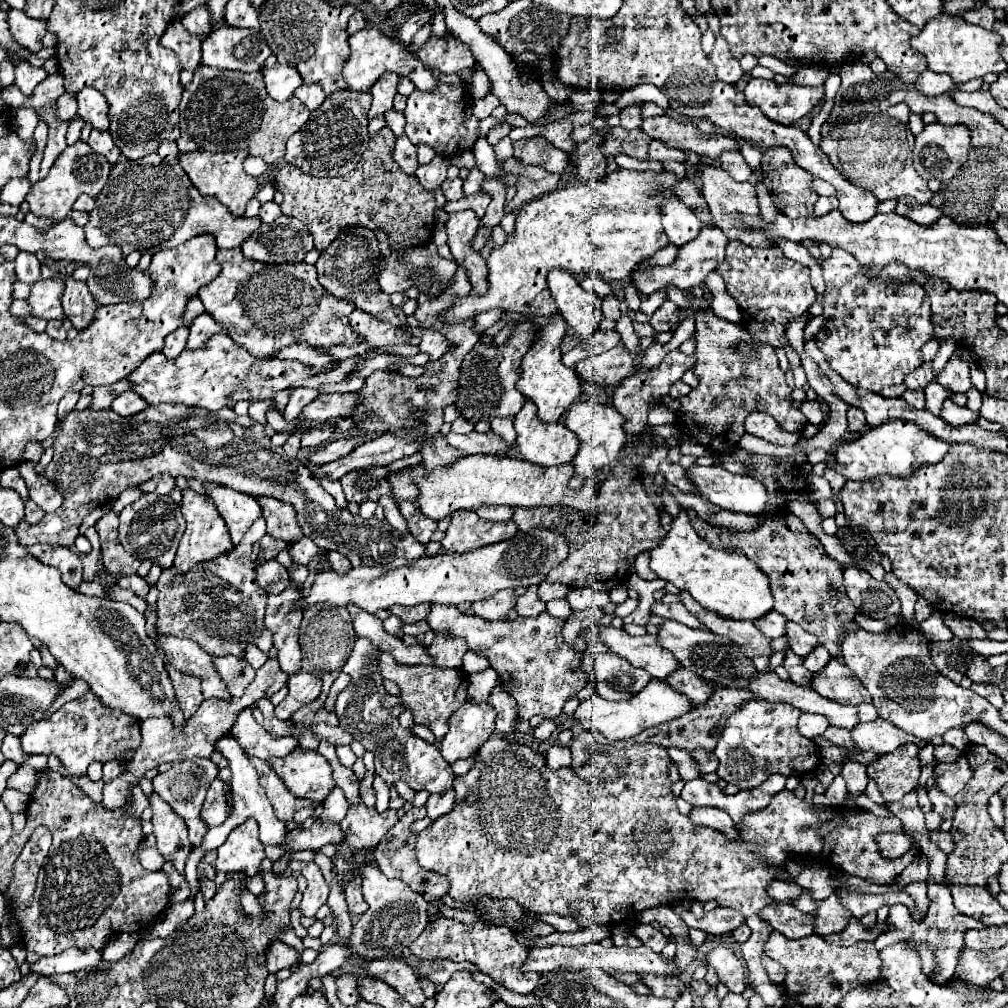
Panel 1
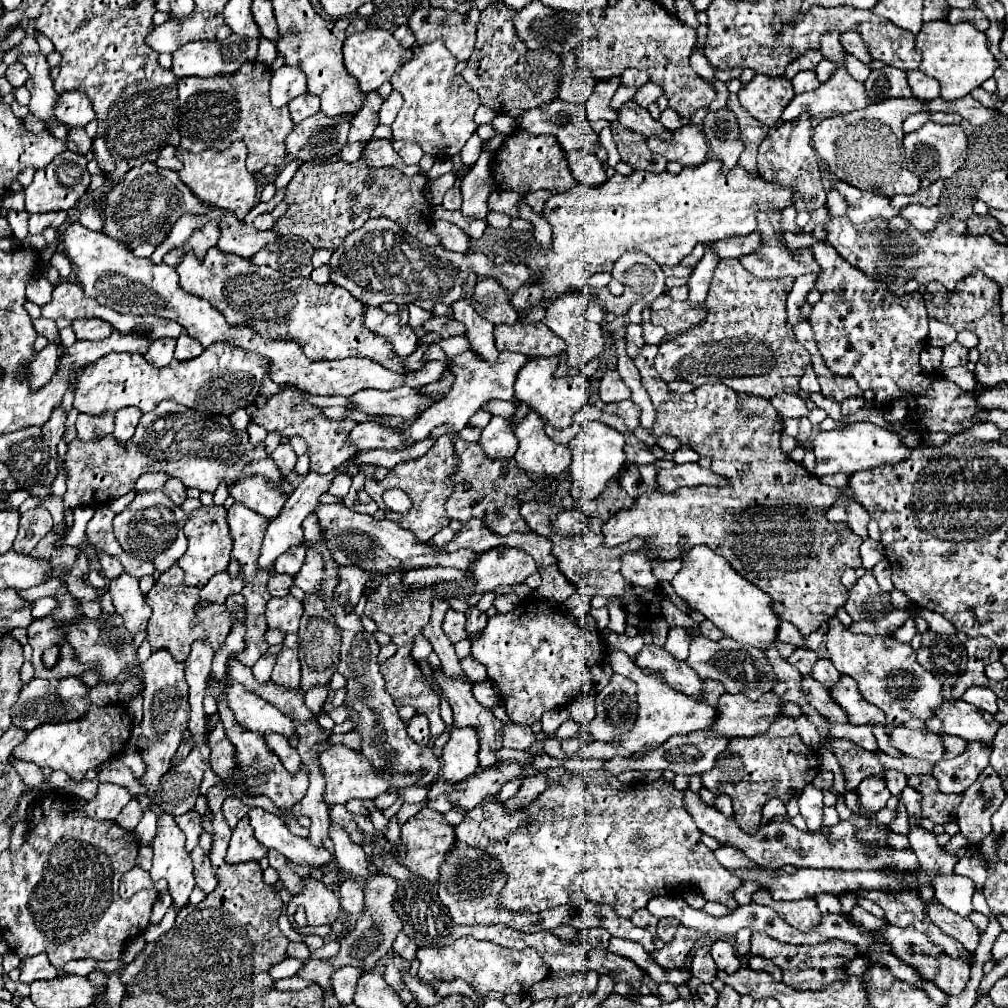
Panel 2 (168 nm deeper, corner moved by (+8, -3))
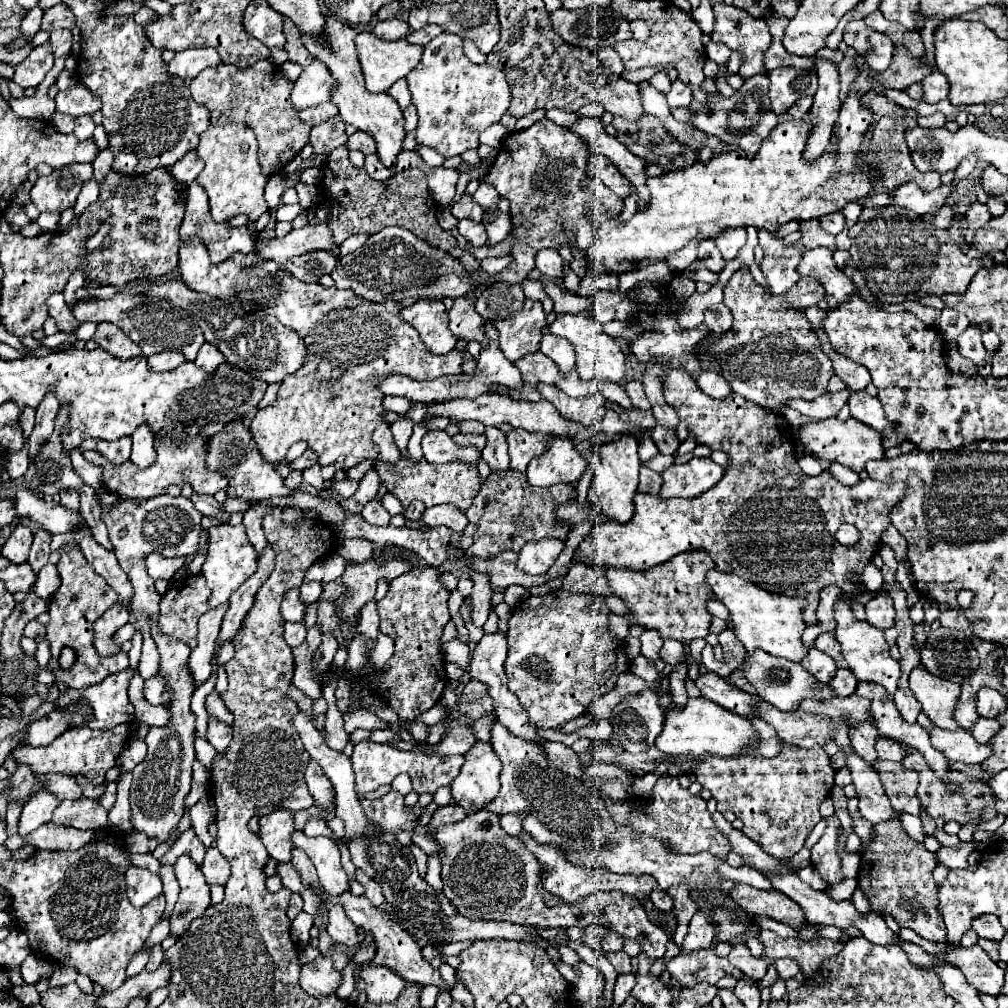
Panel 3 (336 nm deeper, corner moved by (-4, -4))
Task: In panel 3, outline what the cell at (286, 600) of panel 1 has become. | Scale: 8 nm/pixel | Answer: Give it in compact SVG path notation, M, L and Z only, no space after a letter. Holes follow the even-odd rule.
M291 588L281 602L283 618L287 622L301 622L303 620L303 608L305 608L305 604L299 598L299 588Z

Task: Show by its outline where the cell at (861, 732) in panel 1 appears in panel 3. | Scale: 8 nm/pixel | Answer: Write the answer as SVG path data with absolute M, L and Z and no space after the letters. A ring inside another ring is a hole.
M933 726L929 730L933 738L933 746L941 750L951 762L965 762L965 764L981 764L991 754L991 744L979 744L969 730L943 730Z

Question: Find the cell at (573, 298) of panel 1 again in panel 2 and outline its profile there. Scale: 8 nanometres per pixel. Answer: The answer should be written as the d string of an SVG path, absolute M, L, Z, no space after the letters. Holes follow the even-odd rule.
M567 291L563 293L559 299L551 301L547 305L547 317L543 321L545 325L549 325L549 329L553 329L567 345L567 365L569 367L577 367L581 363L587 363L593 357L599 357L603 353L603 333L601 333L601 325L591 323L587 319L587 297L581 295L579 291Z

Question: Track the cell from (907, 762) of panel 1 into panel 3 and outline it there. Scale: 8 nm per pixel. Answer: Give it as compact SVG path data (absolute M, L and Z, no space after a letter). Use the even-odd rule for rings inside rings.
M901 822L875 824L877 838L863 852L859 886L875 912L889 912L901 928L911 928L931 942L947 942L945 928L941 926L941 918L937 914L937 884L933 880L937 856L921 842L905 834L899 824Z

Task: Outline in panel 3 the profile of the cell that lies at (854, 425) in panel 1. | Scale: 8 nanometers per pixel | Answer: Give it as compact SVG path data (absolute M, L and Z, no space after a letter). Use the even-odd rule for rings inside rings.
M867 390L851 392L849 408L851 408L851 416L853 418L865 422L867 426L875 428L877 432L885 430L885 426L887 426L885 412L881 410L881 402L879 402L877 396L871 396Z

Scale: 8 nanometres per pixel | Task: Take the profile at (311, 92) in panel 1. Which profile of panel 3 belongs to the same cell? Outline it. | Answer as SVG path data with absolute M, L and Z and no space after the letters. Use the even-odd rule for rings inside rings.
M325 102L321 106L315 106L315 108L305 108L299 112L299 118L311 126L315 124L321 124L325 120L329 120L331 116L337 114L337 106L333 102Z

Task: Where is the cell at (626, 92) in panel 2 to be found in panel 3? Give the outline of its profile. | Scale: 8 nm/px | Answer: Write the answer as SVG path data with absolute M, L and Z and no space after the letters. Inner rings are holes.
M657 72L657 74L649 80L649 84L651 84L655 90L659 90L661 94L667 94L667 92L671 90L671 80L669 80L669 76L667 76L665 72Z

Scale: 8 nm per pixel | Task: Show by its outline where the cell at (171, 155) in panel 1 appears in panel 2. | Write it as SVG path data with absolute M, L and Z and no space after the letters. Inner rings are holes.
M167 145L165 149L161 149L161 153L159 153L159 157L157 157L155 163L157 163L159 167L163 167L163 169L179 171L179 169L181 169L181 161L175 157L175 151L177 151L177 147Z

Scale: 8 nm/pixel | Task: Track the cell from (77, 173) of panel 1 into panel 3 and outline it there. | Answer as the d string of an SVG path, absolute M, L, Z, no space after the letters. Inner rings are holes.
M69 164L39 178L31 188L31 202L43 212L63 212L71 208L85 180L93 176L91 164Z

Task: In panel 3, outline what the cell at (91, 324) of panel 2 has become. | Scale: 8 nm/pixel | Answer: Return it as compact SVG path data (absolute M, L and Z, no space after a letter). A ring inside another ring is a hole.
M99 324L97 332L95 332L95 342L99 342L99 346L103 350L107 350L109 354L113 354L115 358L121 360L129 360L135 356L143 356L141 348L137 344L133 344L117 326L113 324Z

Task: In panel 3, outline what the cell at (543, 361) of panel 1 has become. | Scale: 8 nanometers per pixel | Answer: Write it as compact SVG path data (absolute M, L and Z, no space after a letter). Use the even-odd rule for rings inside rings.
M553 384L537 386L537 390L541 398L551 402L565 420L581 422L583 426L595 426L605 416L605 398L601 394L585 396L585 398L571 398Z

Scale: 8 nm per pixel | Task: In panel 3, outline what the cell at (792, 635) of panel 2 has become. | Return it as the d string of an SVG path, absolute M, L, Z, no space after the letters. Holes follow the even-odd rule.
M829 632L829 634L821 634L821 636L817 638L815 646L817 646L817 650L829 654L831 658L837 658L837 656L841 654L841 646L839 646L839 642L837 642L837 638L835 638L833 632Z

